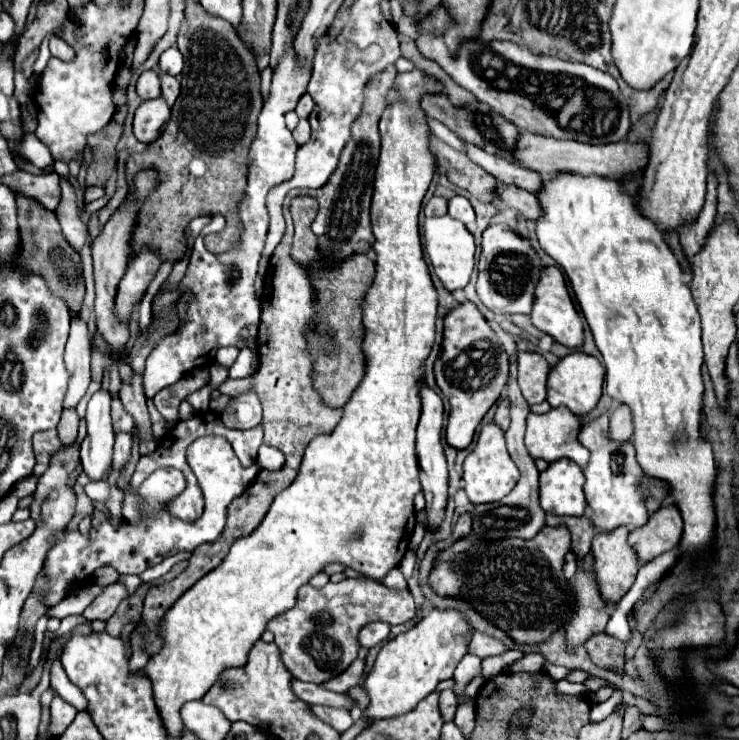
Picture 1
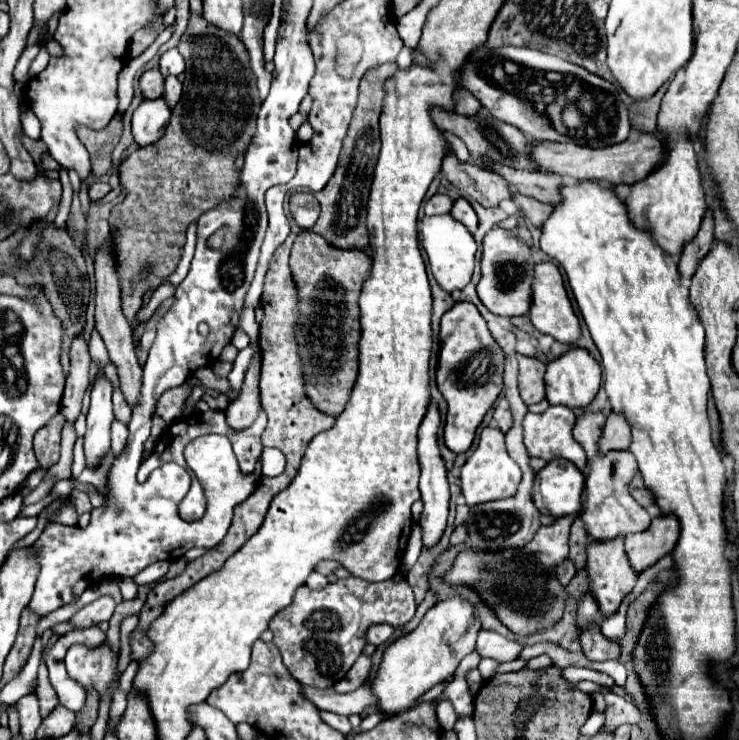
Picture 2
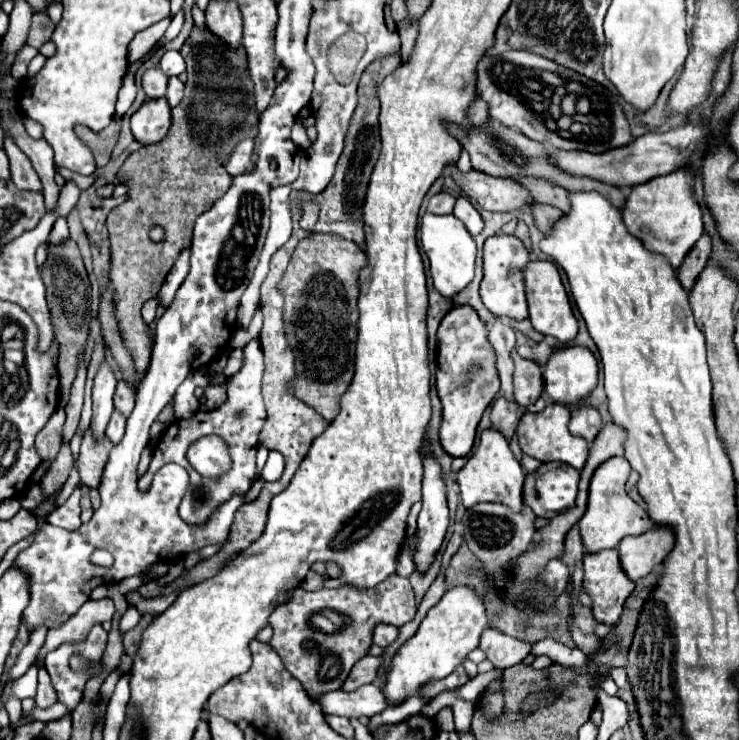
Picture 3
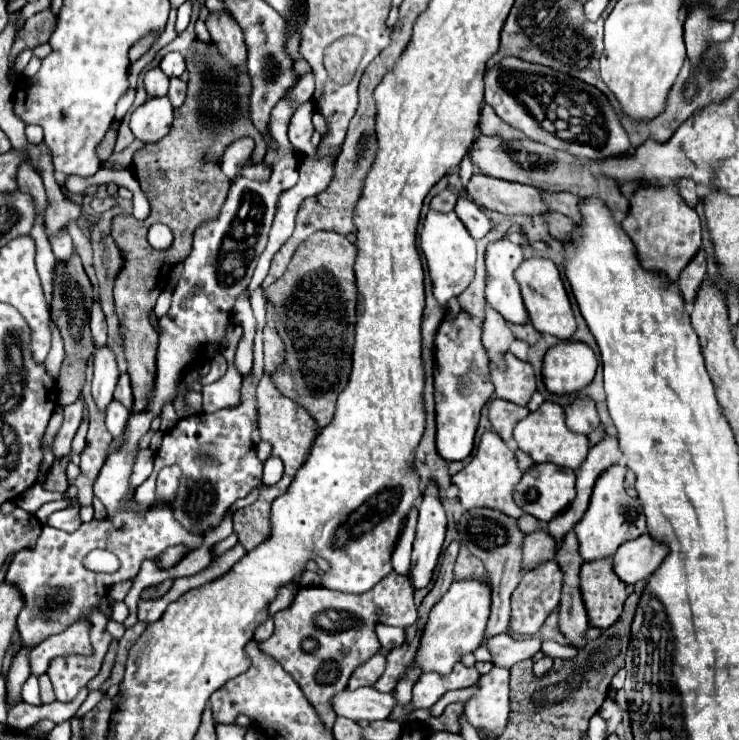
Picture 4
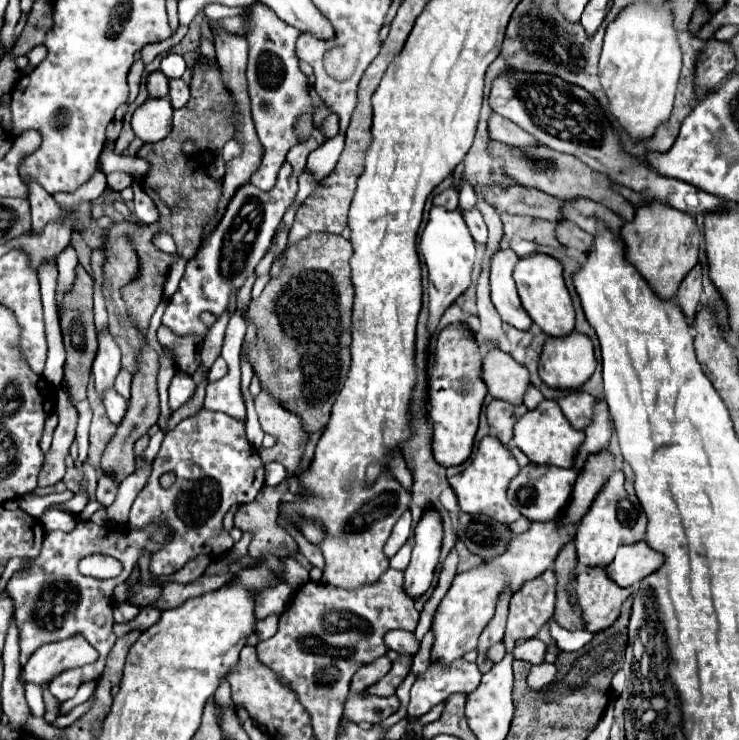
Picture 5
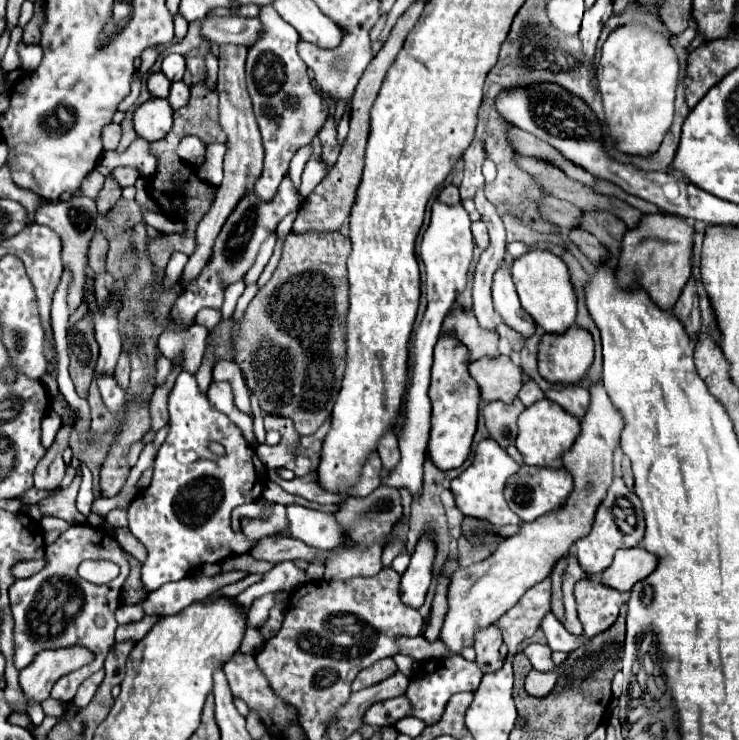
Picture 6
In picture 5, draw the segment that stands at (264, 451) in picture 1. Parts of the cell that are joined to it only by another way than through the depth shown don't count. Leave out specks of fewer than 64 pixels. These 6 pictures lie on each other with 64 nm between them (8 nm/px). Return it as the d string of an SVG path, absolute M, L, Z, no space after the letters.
M268 462L266 464L266 484L276 486L286 478L286 468L280 462Z

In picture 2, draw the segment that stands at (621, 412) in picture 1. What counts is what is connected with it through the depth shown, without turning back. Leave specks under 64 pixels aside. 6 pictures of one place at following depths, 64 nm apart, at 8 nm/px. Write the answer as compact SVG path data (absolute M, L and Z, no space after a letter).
M612 412L608 416L604 434L600 438L600 450L602 452L608 452L608 450L628 448L630 446L630 438L632 438L632 432L630 432L630 426L628 426L624 414Z

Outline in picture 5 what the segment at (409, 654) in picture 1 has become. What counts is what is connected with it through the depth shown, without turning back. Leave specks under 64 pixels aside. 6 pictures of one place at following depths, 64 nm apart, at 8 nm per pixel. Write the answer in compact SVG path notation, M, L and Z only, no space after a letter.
M556 520L532 522L528 532L512 538L512 542L508 544L502 556L494 558L490 564L484 562L480 568L468 570L464 574L456 574L448 594L442 598L432 620L430 630L434 634L434 644L430 650L430 662L440 666L450 666L454 660L474 650L478 646L478 638L484 626L494 616L494 606L500 592L506 586L510 586L512 592L516 592L526 580L532 580L540 576L544 570L548 570L550 564L556 560L560 548L574 536L574 532L576 526L558 526Z

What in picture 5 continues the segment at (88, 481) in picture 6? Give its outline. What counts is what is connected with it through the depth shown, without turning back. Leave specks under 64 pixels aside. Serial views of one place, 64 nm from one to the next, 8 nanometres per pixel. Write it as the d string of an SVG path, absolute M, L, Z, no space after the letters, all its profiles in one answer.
M80 491L76 493L72 499L64 503L53 504L47 510L65 509L73 513L80 513L81 511L83 511L83 509L85 508L88 502L89 501L88 501L87 493L84 491Z

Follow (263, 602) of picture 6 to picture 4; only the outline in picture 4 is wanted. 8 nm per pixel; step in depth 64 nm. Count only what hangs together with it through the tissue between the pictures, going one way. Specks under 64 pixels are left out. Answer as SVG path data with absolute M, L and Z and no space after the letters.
M288 584L288 586L282 586L280 588L280 594L276 596L276 600L270 604L270 614L274 614L274 612L278 612L278 610L282 610L282 608L286 608L286 606L290 606L290 602L292 602L292 598L296 596L296 590L298 590L298 586L296 584Z

